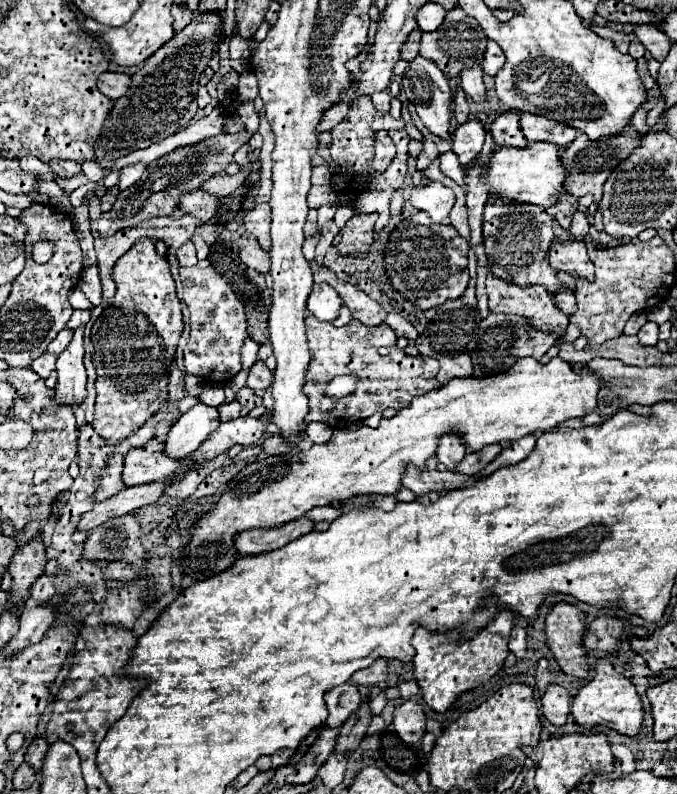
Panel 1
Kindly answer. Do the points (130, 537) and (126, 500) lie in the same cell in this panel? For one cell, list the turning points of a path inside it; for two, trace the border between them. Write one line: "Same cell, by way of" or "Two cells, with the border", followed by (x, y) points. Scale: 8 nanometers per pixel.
Two cells, with the border (87, 531), (100, 526), (106, 520), (131, 515), (132, 513)

